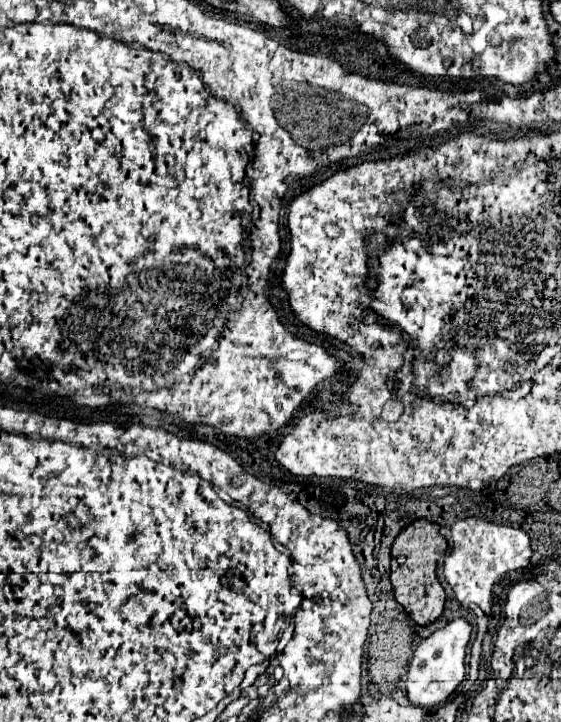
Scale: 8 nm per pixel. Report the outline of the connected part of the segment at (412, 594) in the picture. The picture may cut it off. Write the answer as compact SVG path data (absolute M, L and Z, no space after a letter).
M413 520L405 526L393 542L391 548L391 584L395 600L405 608L405 612L421 626L435 622L443 614L445 590L441 588L435 566L437 558L444 556L448 549L447 540L441 536L439 526L429 520Z

